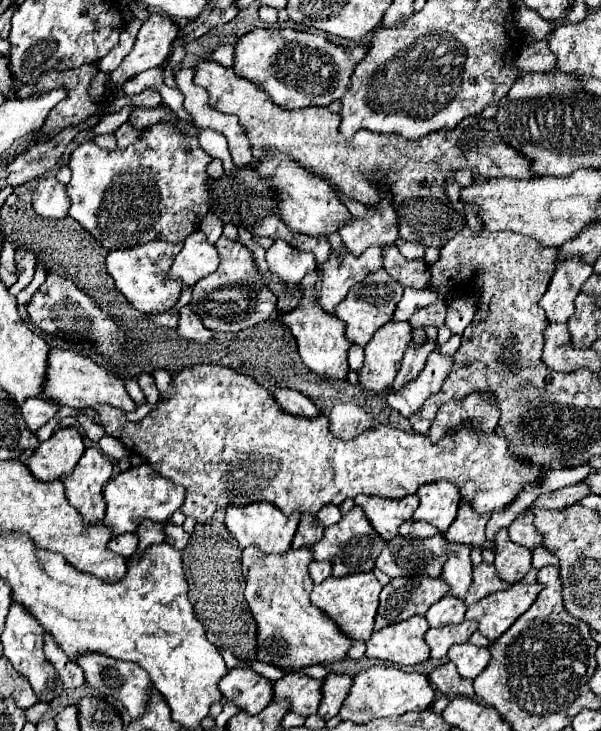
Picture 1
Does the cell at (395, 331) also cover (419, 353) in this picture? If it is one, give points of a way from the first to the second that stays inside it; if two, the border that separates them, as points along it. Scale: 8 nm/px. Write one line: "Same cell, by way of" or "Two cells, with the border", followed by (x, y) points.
Two cells, with the border (391, 388), (392, 384), (394, 383), (396, 374), (398, 373), (402, 358), (404, 357), (405, 349), (408, 347), (410, 340), (413, 338)

